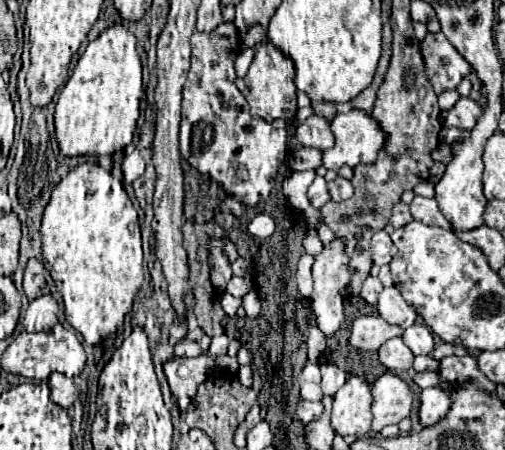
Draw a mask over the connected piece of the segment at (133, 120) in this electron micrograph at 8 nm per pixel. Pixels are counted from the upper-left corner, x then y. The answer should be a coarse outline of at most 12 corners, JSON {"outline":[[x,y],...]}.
{"outline":[[137,38],[87,44],[55,106],[65,156],[123,150],[139,118]]}

